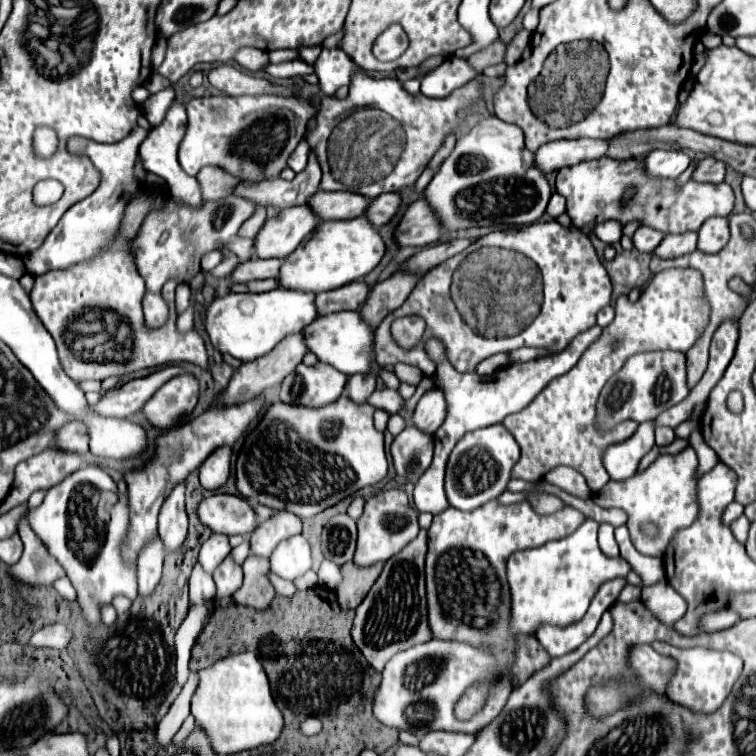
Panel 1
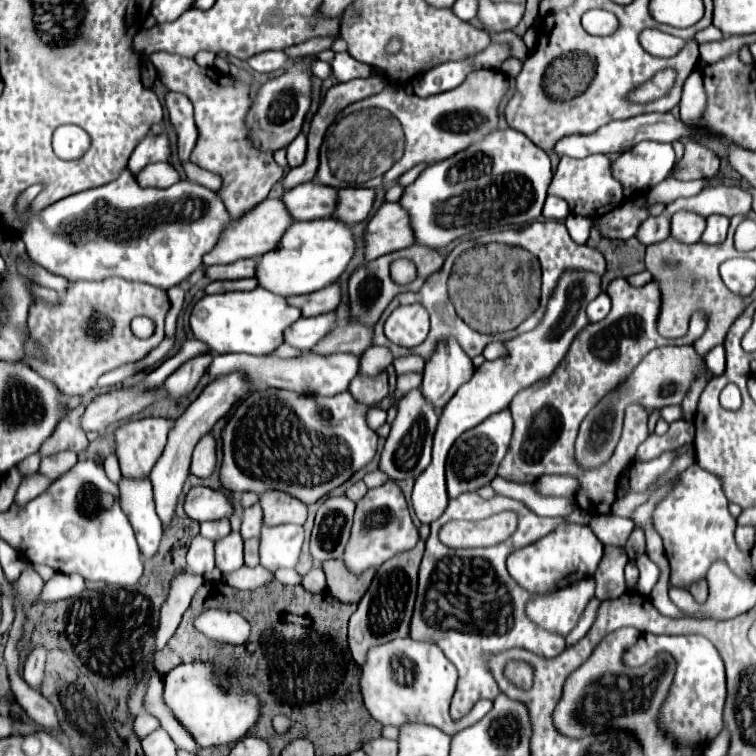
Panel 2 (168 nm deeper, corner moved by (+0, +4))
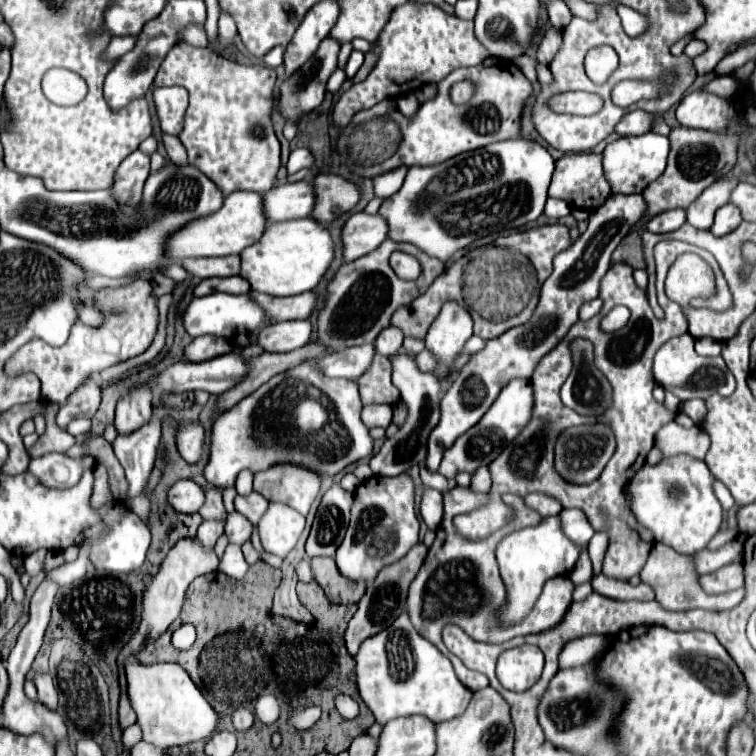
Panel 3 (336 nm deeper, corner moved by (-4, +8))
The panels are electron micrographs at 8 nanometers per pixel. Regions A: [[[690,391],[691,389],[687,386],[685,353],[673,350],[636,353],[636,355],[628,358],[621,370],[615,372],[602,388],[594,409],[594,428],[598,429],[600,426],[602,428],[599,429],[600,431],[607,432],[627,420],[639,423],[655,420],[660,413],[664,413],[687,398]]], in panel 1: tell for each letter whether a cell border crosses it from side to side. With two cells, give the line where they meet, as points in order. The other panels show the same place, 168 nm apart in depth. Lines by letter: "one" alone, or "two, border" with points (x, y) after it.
A: one

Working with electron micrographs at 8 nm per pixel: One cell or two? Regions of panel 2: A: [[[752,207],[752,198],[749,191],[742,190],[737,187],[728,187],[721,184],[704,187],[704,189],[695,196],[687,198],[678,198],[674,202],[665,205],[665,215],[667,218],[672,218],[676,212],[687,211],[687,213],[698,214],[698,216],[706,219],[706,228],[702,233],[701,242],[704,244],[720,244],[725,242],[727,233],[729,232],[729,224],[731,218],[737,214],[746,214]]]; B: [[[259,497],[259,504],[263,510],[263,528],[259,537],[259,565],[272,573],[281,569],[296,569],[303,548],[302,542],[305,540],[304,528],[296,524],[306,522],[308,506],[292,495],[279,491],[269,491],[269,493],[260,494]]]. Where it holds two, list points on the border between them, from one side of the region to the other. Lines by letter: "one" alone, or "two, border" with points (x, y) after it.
A: two, border (705, 218), (712, 213), (720, 213), (730, 219)
B: two, border (295, 524), (287, 523), (263, 527)

